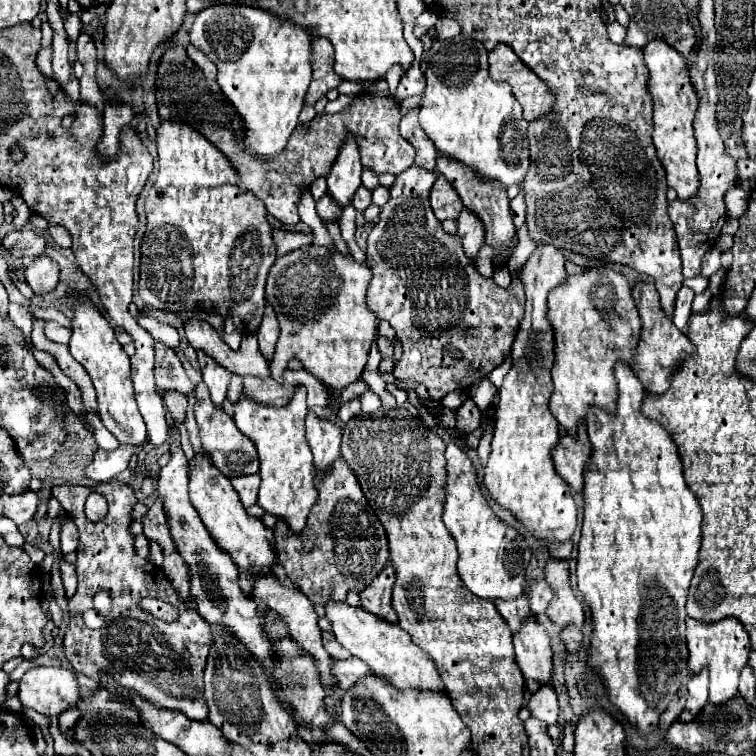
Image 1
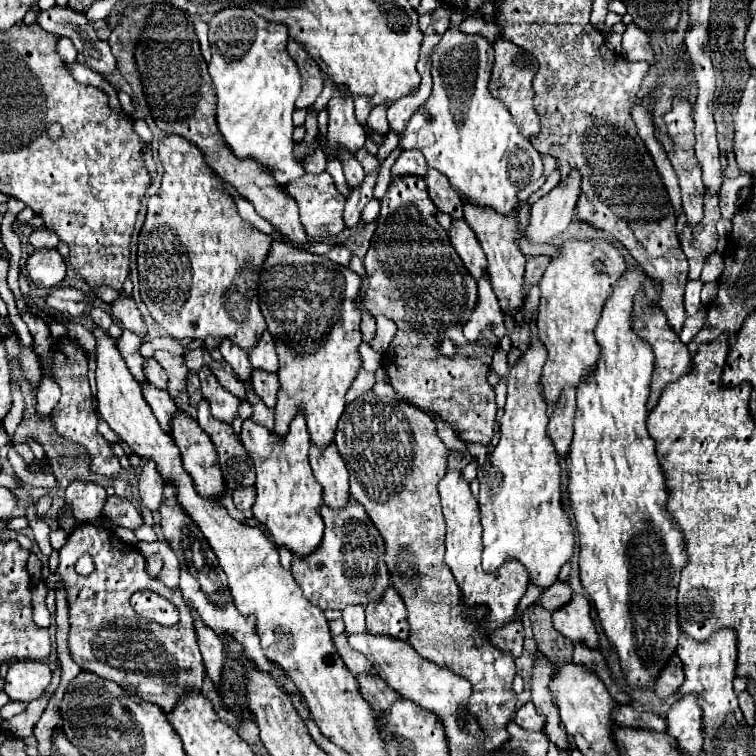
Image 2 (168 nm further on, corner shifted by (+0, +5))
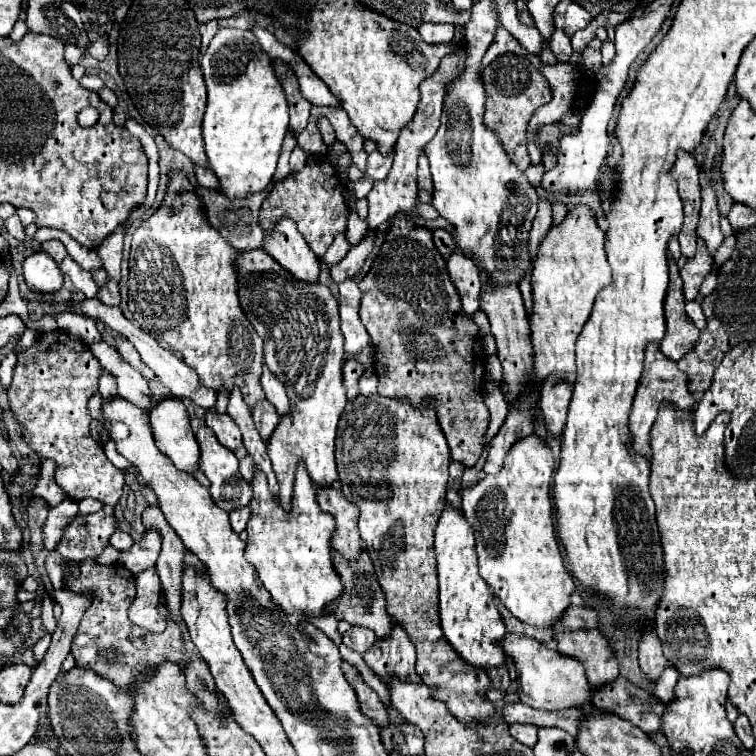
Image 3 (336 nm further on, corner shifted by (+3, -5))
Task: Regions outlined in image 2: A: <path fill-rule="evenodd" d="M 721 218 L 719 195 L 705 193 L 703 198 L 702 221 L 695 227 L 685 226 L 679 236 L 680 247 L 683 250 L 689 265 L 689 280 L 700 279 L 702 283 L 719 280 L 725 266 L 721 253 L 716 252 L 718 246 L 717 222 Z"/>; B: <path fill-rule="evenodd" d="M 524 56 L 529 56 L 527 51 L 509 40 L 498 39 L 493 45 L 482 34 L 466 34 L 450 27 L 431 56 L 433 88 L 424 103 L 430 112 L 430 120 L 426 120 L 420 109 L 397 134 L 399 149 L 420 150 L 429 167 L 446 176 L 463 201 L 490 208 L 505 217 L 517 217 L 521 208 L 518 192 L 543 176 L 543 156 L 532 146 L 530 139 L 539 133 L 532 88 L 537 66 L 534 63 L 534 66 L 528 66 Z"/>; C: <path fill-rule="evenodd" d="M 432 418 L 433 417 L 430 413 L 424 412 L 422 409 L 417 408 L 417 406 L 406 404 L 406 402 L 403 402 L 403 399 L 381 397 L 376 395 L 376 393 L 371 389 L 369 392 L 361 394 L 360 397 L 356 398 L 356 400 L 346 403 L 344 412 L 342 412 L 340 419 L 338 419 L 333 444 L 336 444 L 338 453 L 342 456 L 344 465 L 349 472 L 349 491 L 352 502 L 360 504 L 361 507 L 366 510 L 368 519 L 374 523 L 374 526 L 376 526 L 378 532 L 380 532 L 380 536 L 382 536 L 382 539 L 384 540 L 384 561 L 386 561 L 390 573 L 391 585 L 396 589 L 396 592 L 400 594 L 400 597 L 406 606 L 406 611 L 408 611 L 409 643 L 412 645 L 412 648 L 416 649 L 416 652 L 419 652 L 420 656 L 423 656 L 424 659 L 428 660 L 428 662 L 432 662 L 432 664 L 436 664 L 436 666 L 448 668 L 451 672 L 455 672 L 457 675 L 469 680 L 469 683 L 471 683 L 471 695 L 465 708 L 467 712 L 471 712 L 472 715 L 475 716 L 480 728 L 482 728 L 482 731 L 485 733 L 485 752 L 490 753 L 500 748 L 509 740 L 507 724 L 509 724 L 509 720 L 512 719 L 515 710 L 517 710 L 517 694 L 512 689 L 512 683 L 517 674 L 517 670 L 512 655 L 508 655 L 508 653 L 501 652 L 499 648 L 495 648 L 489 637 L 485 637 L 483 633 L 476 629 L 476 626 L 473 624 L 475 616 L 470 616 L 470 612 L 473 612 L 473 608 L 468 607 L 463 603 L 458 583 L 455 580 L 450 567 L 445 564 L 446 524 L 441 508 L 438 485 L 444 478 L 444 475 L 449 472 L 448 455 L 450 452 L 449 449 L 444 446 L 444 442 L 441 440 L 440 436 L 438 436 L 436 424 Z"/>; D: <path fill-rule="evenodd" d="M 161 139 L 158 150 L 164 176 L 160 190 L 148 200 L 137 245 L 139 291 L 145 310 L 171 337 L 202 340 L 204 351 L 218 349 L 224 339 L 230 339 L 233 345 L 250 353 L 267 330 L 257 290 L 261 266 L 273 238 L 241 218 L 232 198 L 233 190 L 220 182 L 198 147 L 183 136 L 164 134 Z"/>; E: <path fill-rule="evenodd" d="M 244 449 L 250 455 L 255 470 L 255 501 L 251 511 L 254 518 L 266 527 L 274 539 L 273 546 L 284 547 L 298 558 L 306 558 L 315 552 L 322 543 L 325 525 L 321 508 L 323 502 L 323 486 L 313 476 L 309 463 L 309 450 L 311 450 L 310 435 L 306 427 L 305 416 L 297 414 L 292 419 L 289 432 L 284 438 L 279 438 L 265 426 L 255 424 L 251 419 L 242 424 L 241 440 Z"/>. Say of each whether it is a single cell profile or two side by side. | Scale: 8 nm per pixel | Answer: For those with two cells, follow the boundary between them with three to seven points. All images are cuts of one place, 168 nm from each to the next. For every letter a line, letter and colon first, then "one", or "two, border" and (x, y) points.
A: two, border (716, 252), (712, 253), (703, 263), (699, 278)
B: two, border (493, 45), (494, 59), (488, 81), (490, 94), (503, 104), (516, 127), (529, 138)
C: one
D: one
E: one

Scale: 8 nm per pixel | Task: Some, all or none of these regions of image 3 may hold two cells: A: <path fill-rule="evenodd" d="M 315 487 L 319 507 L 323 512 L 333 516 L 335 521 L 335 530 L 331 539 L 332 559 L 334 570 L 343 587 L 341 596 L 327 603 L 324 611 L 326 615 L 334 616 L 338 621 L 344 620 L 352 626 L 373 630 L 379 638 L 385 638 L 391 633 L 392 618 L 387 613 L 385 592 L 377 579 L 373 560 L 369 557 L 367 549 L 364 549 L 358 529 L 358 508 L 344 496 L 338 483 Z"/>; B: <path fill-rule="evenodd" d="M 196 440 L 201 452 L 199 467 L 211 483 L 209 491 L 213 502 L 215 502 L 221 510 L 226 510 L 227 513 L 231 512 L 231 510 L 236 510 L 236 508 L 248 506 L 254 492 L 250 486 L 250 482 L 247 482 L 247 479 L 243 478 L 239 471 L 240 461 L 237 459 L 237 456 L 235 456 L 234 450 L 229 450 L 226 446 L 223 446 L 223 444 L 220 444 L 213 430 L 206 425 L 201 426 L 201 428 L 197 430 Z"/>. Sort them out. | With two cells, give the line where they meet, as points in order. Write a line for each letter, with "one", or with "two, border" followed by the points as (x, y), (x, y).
A: two, border (332, 549), (337, 549), (347, 558), (355, 557), (363, 549)
B: one

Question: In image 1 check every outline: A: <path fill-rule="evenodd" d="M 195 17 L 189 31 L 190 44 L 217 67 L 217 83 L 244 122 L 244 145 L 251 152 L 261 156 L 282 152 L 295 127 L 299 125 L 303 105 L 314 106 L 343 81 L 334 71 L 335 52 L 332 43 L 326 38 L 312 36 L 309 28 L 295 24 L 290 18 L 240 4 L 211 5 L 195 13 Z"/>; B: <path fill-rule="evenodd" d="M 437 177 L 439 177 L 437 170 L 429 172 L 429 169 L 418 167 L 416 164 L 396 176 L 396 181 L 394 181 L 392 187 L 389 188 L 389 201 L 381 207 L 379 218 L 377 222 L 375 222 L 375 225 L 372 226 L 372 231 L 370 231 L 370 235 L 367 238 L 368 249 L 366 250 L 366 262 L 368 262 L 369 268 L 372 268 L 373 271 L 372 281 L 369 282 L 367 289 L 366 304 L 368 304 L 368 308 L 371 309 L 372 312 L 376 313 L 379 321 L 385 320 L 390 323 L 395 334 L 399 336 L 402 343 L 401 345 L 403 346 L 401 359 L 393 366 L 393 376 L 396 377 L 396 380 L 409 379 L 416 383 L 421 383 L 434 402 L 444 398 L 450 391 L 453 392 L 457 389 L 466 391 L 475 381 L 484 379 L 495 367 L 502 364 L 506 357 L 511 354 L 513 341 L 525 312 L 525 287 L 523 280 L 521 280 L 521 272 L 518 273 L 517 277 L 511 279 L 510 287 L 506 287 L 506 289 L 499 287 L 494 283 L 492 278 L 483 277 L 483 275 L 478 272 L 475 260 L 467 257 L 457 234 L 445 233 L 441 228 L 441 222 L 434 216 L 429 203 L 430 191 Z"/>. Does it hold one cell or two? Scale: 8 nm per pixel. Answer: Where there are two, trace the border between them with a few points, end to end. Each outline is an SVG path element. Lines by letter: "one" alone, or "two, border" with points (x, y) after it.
A: two, border (314, 37), (311, 40), (311, 76), (304, 96), (305, 103)
B: one

